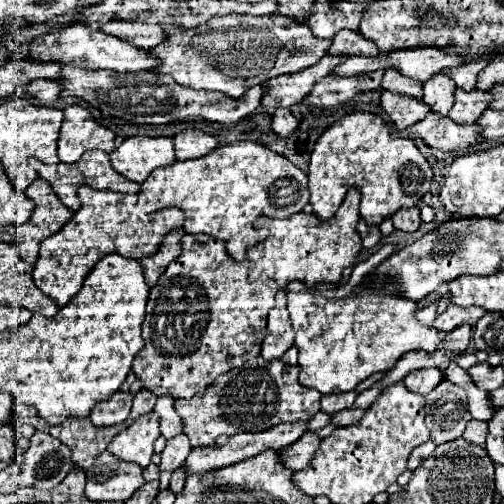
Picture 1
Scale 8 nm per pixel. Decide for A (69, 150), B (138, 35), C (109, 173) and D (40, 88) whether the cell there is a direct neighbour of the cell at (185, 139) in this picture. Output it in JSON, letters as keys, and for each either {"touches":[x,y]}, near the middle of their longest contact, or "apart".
{"A":"apart","B":"apart","C":"apart","D":"apart"}

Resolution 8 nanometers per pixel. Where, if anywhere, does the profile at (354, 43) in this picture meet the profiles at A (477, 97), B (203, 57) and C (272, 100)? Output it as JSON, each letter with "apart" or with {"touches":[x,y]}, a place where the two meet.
{"A":"apart","B":{"touches":[329,46]},"C":{"touches":[337,55]}}

